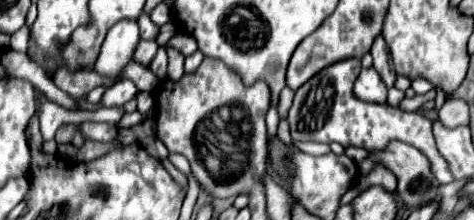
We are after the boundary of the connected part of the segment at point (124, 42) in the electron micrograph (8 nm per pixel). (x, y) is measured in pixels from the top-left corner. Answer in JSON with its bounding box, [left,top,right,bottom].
[94,21,140,81]

